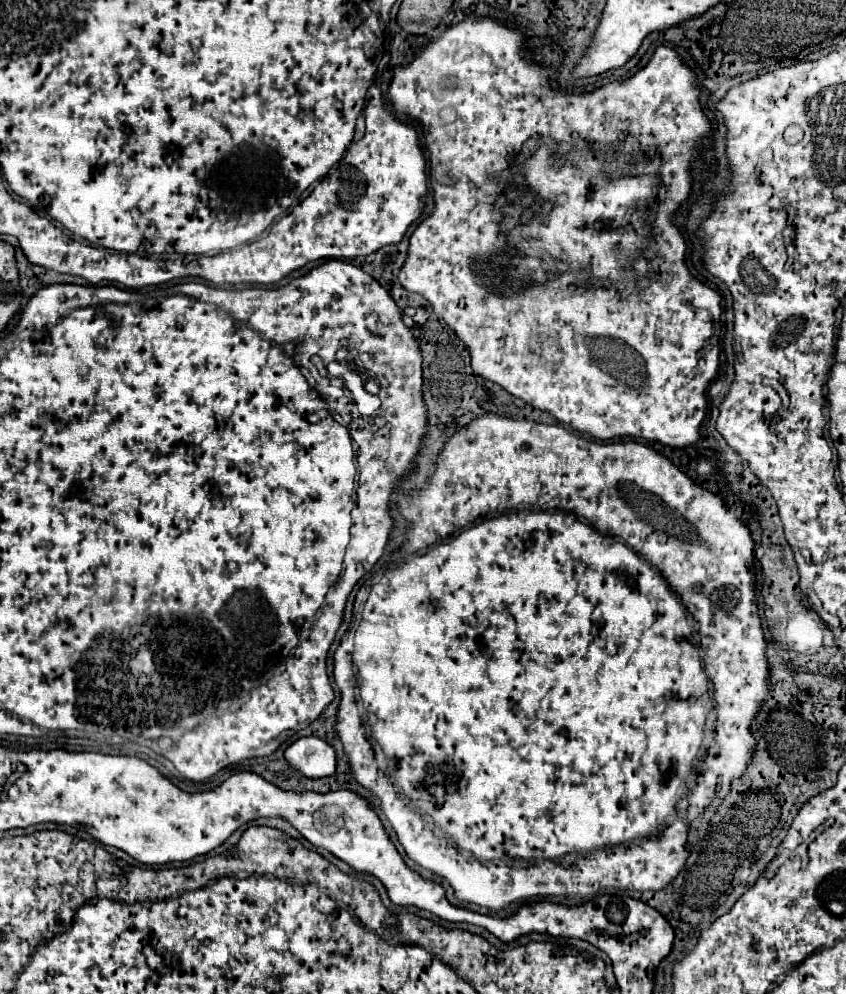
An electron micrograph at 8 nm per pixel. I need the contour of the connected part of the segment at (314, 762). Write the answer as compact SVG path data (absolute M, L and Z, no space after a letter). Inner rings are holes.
M307 736L293 742L285 750L285 758L307 778L325 778L331 776L337 768L335 748L317 736Z

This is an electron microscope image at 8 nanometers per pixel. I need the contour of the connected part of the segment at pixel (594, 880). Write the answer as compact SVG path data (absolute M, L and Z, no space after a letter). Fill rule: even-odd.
M493 414L479 416L471 426L467 426L467 428L461 430L461 432L457 432L457 434L445 444L445 450L441 452L437 470L435 470L433 478L429 480L429 488L425 488L425 490L421 490L421 492L413 492L411 496L399 496L399 510L401 510L401 514L403 514L407 520L411 520L411 524L413 524L413 528L411 528L409 534L407 534L407 544L405 544L405 548L403 548L405 554L413 554L413 556L409 556L409 560L403 562L403 564L399 564L397 568L389 570L383 578L370 587L370 594L367 602L364 603L363 609L357 609L360 613L362 611L361 615L358 615L360 614L359 612L354 614L354 617L363 617L363 620L350 628L349 632L343 636L343 640L341 640L341 644L339 644L337 652L335 652L335 682L337 682L337 686L339 686L341 694L343 694L343 696L341 696L341 706L339 706L337 726L335 726L335 728L337 728L339 740L343 742L345 752L349 754L349 764L351 764L351 770L353 770L355 780L357 780L361 786L369 788L373 794L377 794L377 796L381 798L383 812L385 812L385 816L389 818L389 822L393 824L393 828L395 828L395 832L397 832L397 838L399 838L401 846L405 848L407 856L433 874L443 876L443 878L453 886L455 896L457 896L459 900L473 902L473 904L479 904L479 906L485 906L485 908L491 908L491 910L501 910L501 908L509 906L511 902L517 902L517 900L523 900L523 898L533 898L533 896L581 896L581 898L587 898L587 896L593 896L599 888L601 888L601 890L605 890L605 888L621 888L621 890L637 890L637 892L645 892L645 890L663 890L663 888L679 874L679 870L683 868L685 856L689 856L689 846L697 844L697 840L701 840L701 836L705 836L705 828L707 828L707 824L709 824L709 816L713 816L717 804L721 804L721 800L729 794L729 784L731 784L731 780L735 780L737 776L741 776L741 772L745 772L745 768L749 766L749 760L751 760L751 754L753 754L753 744L755 744L755 740L753 740L753 736L751 736L751 732L749 732L749 724L751 724L753 716L759 712L761 704L765 702L765 694L769 694L769 676L767 676L769 670L767 670L767 664L765 664L765 638L763 638L763 628L761 628L761 620L759 620L759 614L757 614L757 602L755 602L755 568L753 568L753 560L755 560L755 558L753 558L753 538L751 538L749 530L741 524L739 514L737 514L735 510L729 510L729 508L725 506L725 502L723 502L719 496L711 494L709 490L705 490L705 488L697 486L693 480L689 480L677 466L673 466L665 456L657 454L653 448L649 448L645 443L629 441L606 442L606 444L603 444L603 442L593 442L593 440L587 440L587 438L583 438L583 436L577 436L577 434L567 430L567 427L563 424L539 424L539 422L529 422L529 420L509 420L509 418L501 418L501 416L493 416ZM513 508L515 508L515 510L523 510L523 512L513 512L513 514L505 514L505 516L499 516L499 518L493 518L493 520L483 520L481 524L475 524L473 528L463 530L457 538L453 538L453 540L449 540L449 542L445 542L445 544L439 544L439 542L443 542L449 534L453 534L455 530L463 528L463 526L467 526L467 524L471 524L471 522L475 522L477 518L481 518L481 516L485 516L485 514L499 512L499 510L513 510ZM613 536L619 536L629 548L627 548L621 540L617 540L617 538L613 538ZM727 598L739 598L741 604L735 606L735 608L731 608L731 610L727 610L725 604L721 604L721 602L725 602ZM685 608L691 612L691 616L693 616L693 620L695 620L695 630L697 630L699 636L701 636L703 656L699 656L701 650L699 650L699 644L697 644L695 638L693 638L693 626L691 626L691 620L689 620L689 614L685 612ZM709 682L713 684L713 704L715 704L717 713L715 710L711 710L713 704L711 704L711 694L709 694ZM374 748L383 748L383 752L387 754L388 760L390 759L394 766L396 764L397 769L393 771L393 774L387 769L383 770L389 774L390 780L385 772L381 772L382 769L379 770L379 764L377 764L377 760L375 760ZM704 759L705 772L698 776L698 772L700 772L699 768L703 765ZM639 836L645 836L645 838L641 838L639 842L623 844L623 842L629 842L629 840L639 838ZM497 858L503 858L507 864L513 864L513 866L521 864L519 858L523 858L523 860L539 858L539 860L533 860L531 864L519 866L519 868L505 866L505 864L493 864L493 862L481 862L481 860L497 860Z

